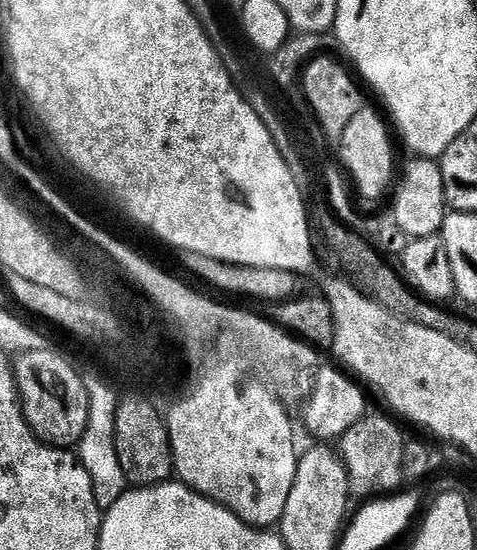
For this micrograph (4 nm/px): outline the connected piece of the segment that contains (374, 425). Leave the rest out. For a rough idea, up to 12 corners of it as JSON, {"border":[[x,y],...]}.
{"border":[[367,414],[339,437],[354,497],[402,487],[407,436]]}

